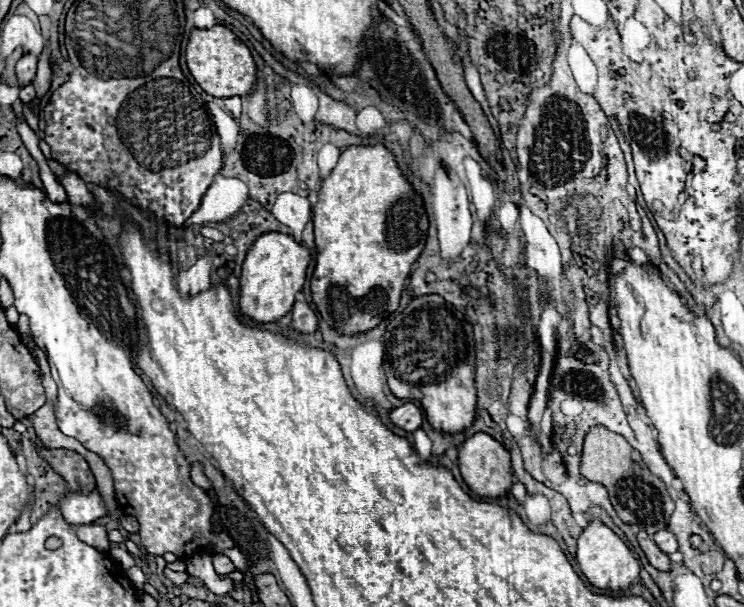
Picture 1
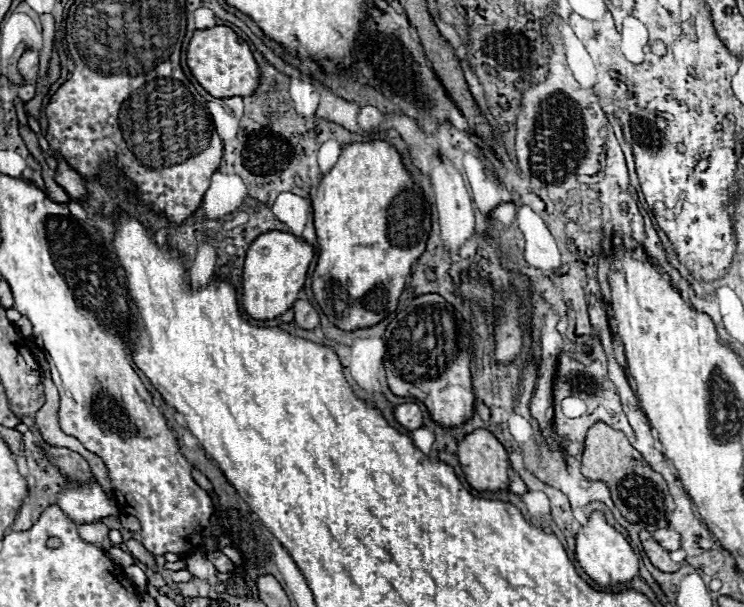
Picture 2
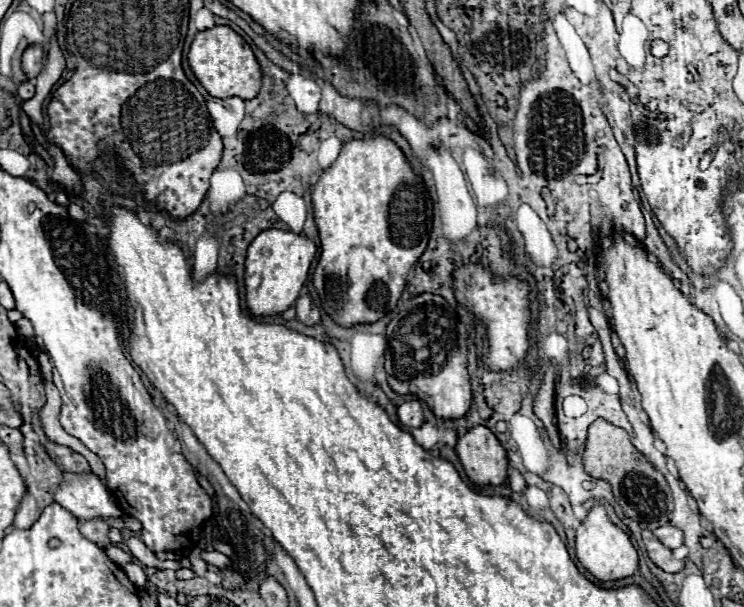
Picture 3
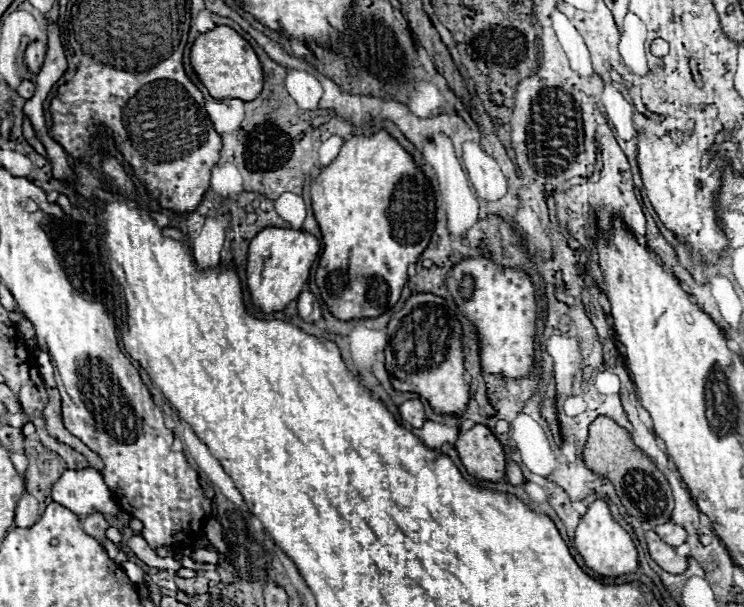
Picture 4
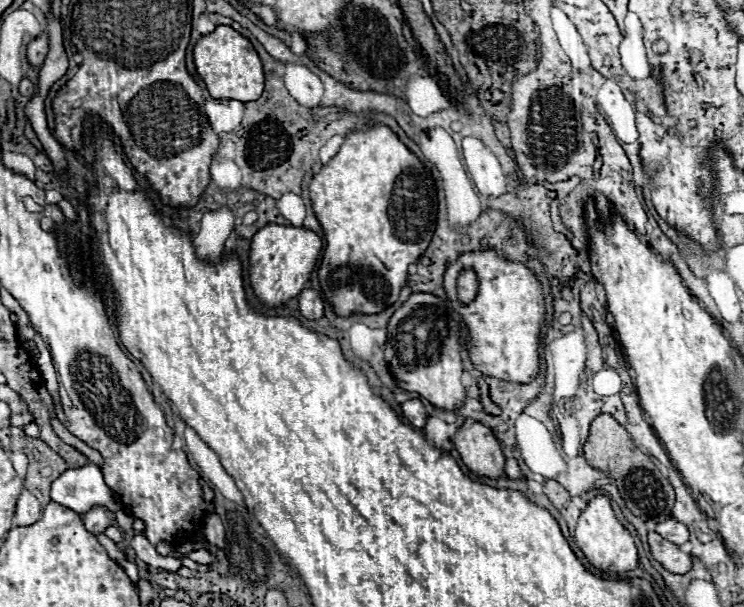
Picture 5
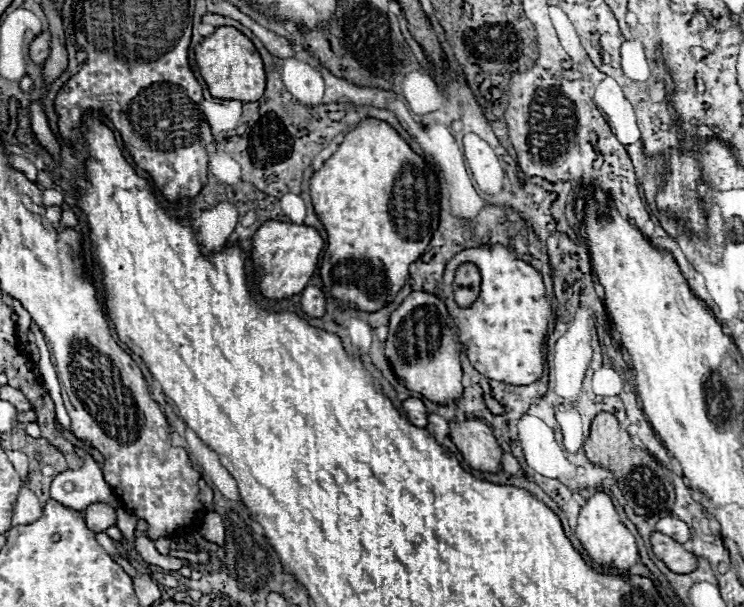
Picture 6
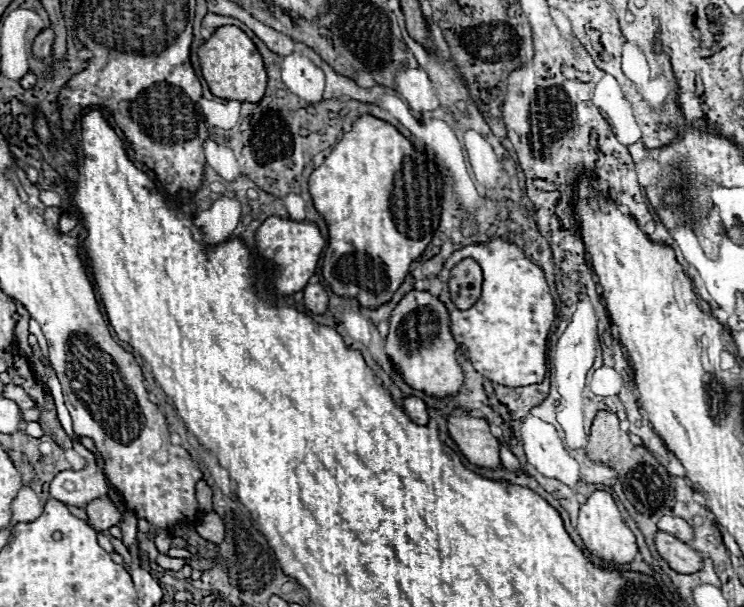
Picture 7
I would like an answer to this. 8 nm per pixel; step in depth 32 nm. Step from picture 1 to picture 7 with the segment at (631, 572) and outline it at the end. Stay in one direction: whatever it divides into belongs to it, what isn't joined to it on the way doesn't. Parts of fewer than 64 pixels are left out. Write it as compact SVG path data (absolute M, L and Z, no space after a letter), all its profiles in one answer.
M596 490L588 496L586 504L580 506L580 516L578 516L578 524L576 524L578 534L584 540L584 546L590 550L590 554L598 560L604 562L612 562L616 566L626 566L628 562L634 560L638 546L636 546L636 538L632 534L632 530L624 524L622 514L618 510L618 504L614 502L612 494L606 490Z

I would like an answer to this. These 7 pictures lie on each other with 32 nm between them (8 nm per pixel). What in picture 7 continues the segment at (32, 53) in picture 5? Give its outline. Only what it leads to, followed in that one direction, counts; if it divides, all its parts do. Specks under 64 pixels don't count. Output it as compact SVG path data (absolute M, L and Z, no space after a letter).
M52 28L42 30L42 32L36 36L34 44L32 44L34 56L36 56L36 58L48 58L48 56L52 56L52 42L54 42L54 30L52 30Z

